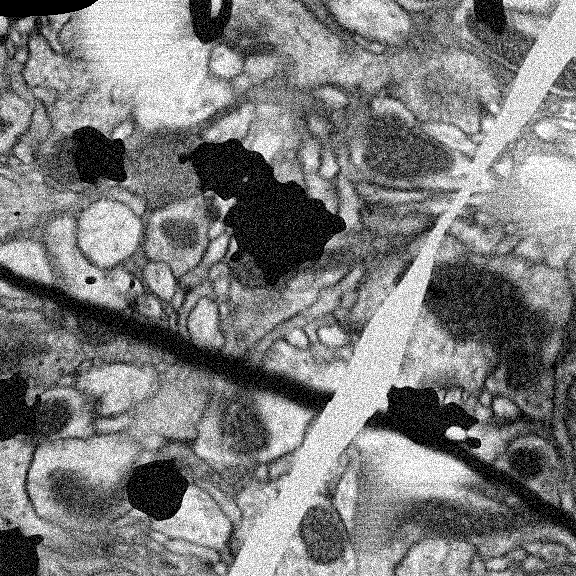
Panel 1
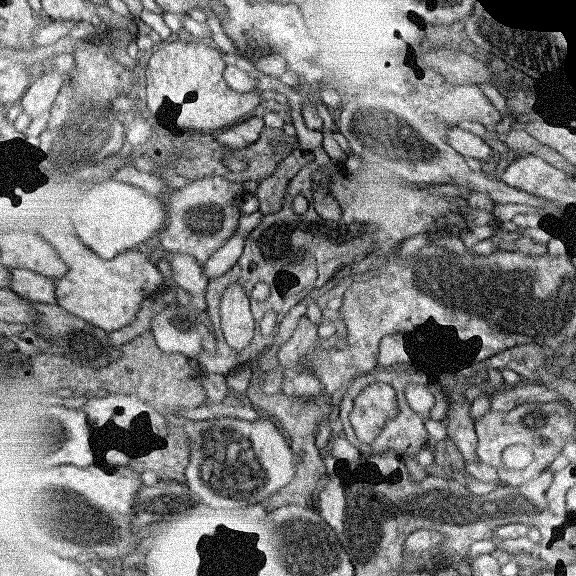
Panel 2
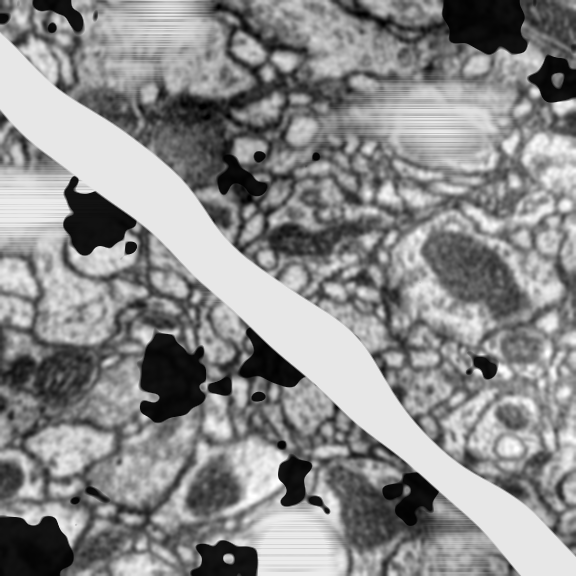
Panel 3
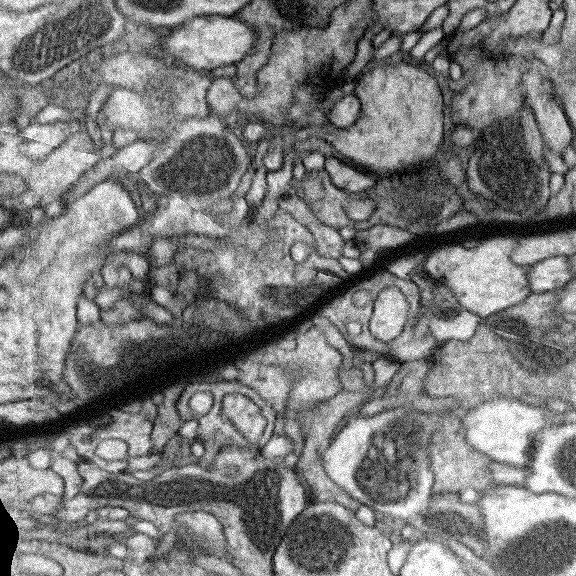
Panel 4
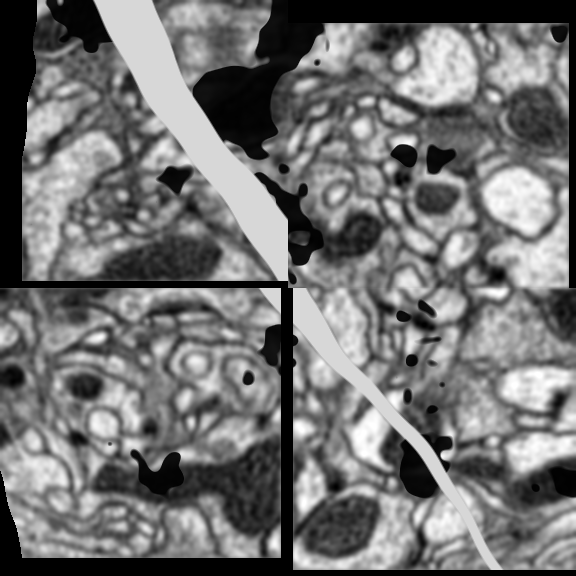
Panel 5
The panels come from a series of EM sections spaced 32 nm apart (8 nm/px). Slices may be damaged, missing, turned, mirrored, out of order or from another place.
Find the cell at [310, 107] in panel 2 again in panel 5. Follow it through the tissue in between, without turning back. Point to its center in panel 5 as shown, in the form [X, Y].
[318, 111]

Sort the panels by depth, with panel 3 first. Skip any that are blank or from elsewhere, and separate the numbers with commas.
3, 1, 5, 4, 2

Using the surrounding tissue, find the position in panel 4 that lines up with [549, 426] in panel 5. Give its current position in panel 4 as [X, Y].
[529, 482]

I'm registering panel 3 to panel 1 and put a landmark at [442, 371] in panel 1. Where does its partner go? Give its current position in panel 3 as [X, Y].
[439, 322]

